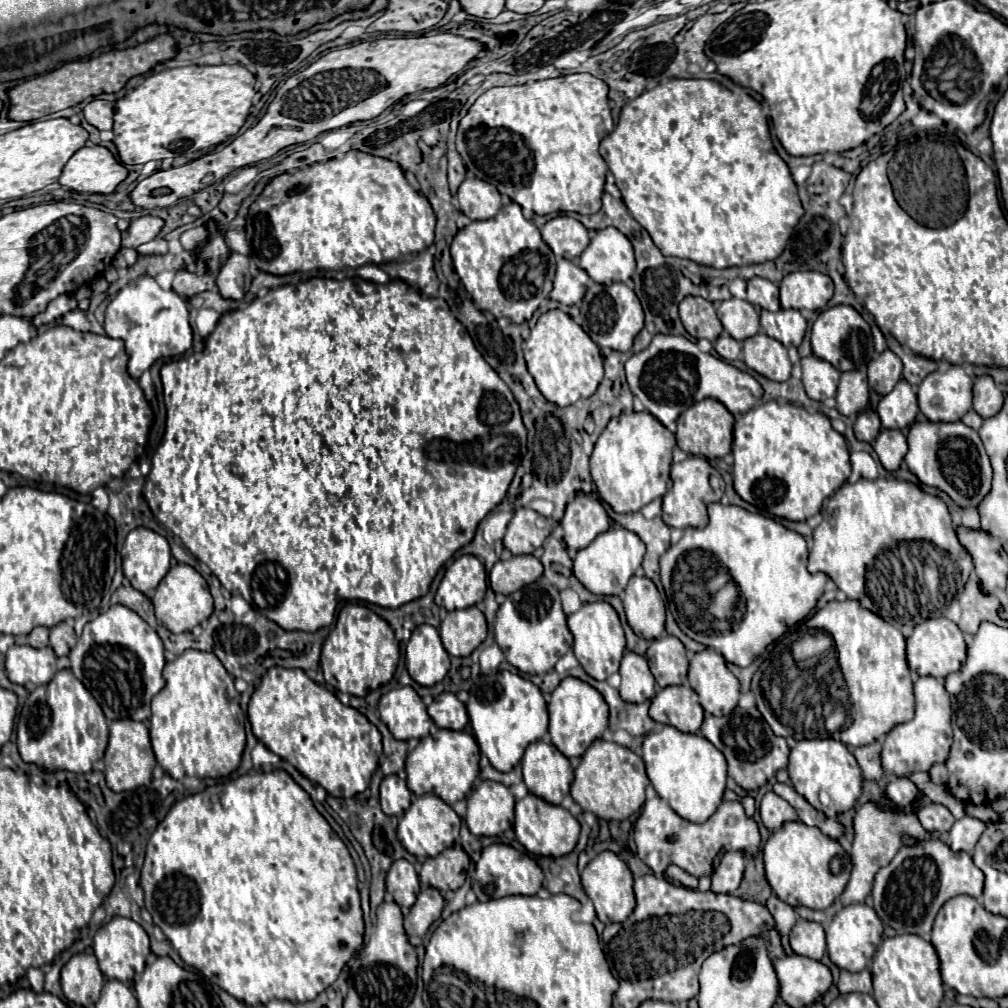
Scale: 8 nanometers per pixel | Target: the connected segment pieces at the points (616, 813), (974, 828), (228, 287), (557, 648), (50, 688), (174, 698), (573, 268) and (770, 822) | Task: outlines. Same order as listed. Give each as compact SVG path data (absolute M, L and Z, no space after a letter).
M594 740L584 752L580 766L576 768L576 778L572 782L570 794L582 810L588 810L598 818L626 820L642 808L648 784L650 780L644 772L644 762L638 754L634 754L630 748L618 746L616 742Z
M964 816L960 820L954 822L954 826L950 828L948 832L948 840L946 844L954 850L954 852L972 852L972 848L976 846L978 838L982 836L986 824L976 820L976 818L970 818L970 816Z
M234 252L226 264L222 266L218 278L216 278L216 286L220 290L220 294L224 298L230 300L242 300L246 294L246 286L242 284L242 280L250 274L250 262L246 256Z
M544 580L544 592L532 584L506 598L496 614L494 638L502 648L506 660L524 674L542 674L554 670L554 664L572 648L572 634L566 626L558 588Z
M70 670L56 672L46 686L38 686L26 698L18 720L18 750L24 762L36 764L44 772L68 770L86 774L92 770L92 764L104 756L106 746L108 722L104 712Z
M186 650L164 666L166 686L152 700L150 740L156 762L174 780L186 774L198 778L230 776L242 758L246 746L244 714L234 678L210 652Z
M560 260L550 298L560 304L578 306L584 298L588 282L590 282L590 276L578 264L570 260Z
M774 792L764 794L764 798L760 802L760 816L762 816L764 826L770 832L778 830L784 822L796 822L798 820L796 810L786 800L782 800L780 796L776 796Z

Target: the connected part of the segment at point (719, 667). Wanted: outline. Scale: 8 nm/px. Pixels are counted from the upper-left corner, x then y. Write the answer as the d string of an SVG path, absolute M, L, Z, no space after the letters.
M706 648L704 652L694 654L690 660L688 680L706 712L714 716L728 716L736 708L740 682L726 668L726 662L718 652Z

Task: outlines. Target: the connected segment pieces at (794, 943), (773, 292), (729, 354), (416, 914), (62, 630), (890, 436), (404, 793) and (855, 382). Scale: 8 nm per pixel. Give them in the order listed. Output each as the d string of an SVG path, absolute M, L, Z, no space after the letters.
M802 920L798 922L790 934L788 934L790 946L798 956L806 956L812 960L820 960L826 952L826 942L824 942L824 928L816 922Z
M752 278L748 280L748 298L750 304L754 304L760 310L778 312L780 310L780 298L778 298L778 286L772 284L766 278Z
M722 332L720 338L714 342L714 350L718 352L720 358L732 362L732 360L738 360L738 358L740 358L742 344L740 344L738 340L734 340L728 332Z
M424 888L418 894L416 904L404 918L404 930L408 936L424 936L430 926L440 918L444 910L444 898L436 888Z
M60 622L56 628L50 630L50 648L54 650L54 654L60 656L68 656L68 652L72 650L72 646L76 644L76 634L74 628L68 626L66 622Z
M882 430L872 446L874 446L882 466L888 472L898 470L904 456L906 456L906 452L908 452L906 438L904 438L904 434L900 430Z
M386 776L380 784L380 806L388 816L402 816L412 802L412 792L398 776Z
M844 372L840 376L836 394L838 412L844 416L860 414L868 406L868 400L870 400L870 390L866 376L862 372Z

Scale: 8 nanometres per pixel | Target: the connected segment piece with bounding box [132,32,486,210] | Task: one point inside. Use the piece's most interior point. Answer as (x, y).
(359, 82)

